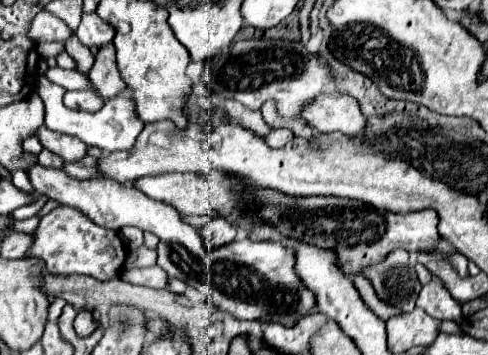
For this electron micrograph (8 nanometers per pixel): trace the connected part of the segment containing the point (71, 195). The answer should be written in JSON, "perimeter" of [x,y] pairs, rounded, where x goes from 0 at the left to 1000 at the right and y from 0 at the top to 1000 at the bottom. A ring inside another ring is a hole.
{"perimeter":[[[82,462],[53,479],[70,546],[115,563],[127,580],[164,592],[176,614],[209,642],[242,648],[250,637],[279,637],[287,648],[311,654],[328,670],[324,687],[324,749],[348,777],[389,800],[406,817],[430,856],[455,879],[475,885],[488,901],[533,901],[537,913],[578,913],[602,918],[615,890],[627,890],[648,873],[648,834],[635,811],[619,806],[602,761],[607,710],[578,682],[516,682],[496,670],[455,704],[426,710],[414,693],[406,648],[373,625],[369,597],[336,569],[311,563],[279,530],[234,524],[234,513],[205,507],[156,507],[127,479],[90,473]]]}

